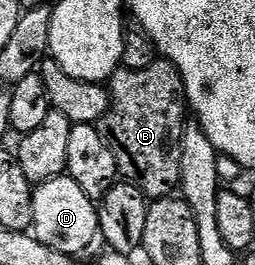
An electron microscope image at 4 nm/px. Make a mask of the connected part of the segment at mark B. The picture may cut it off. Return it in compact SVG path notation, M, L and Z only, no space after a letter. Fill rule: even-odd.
M161 57L148 69L119 66L108 81L108 90L110 108L96 126L108 149L112 149L112 157L116 157L119 176L136 185L147 200L173 196L179 190L182 131L188 122L186 90L180 73Z

